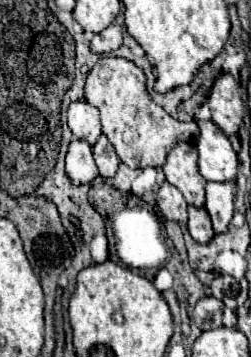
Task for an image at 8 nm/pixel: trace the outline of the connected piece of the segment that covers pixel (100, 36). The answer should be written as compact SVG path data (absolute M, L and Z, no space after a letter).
M117 23L109 25L107 29L103 29L103 33L97 33L93 35L91 39L91 49L95 53L111 53L115 49L119 49L123 43L123 33L121 33L121 27Z

